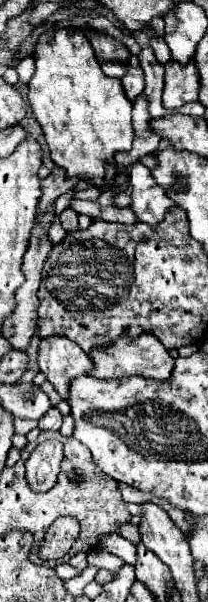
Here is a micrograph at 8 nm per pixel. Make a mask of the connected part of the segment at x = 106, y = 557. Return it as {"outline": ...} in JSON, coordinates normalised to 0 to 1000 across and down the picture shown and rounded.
{"outline":[[[462,912],[462,915],[433,915],[423,919],[423,939],[462,939],[471,945],[519,945],[538,952],[577,949],[596,942],[596,932],[538,919],[510,919],[490,912]]]}

